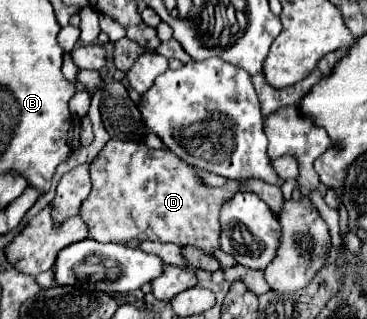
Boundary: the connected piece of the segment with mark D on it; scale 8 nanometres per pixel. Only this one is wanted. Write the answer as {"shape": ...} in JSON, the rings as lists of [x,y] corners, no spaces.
{"shape":[[[111,139],[103,147],[103,151],[91,161],[91,181],[93,189],[83,201],[79,213],[89,227],[91,239],[101,243],[125,243],[137,237],[139,241],[163,241],[181,247],[195,245],[209,255],[213,255],[213,251],[219,247],[219,209],[227,199],[233,197],[233,191],[223,187],[207,187],[191,171],[191,167],[183,163],[177,155],[171,155],[171,151],[155,151],[143,143]]]}

